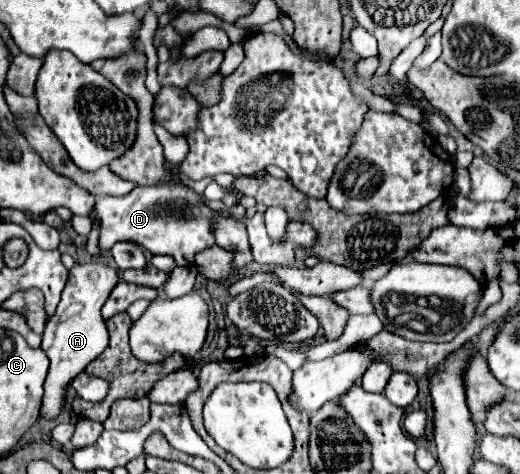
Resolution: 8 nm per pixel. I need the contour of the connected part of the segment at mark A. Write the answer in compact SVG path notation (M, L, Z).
M92 261L86 265L74 265L70 269L68 283L62 291L62 299L58 303L56 313L46 321L42 333L42 351L50 359L50 373L46 379L46 393L42 397L40 417L46 421L56 421L66 405L66 391L72 383L72 377L84 371L84 367L94 361L108 345L108 331L106 323L100 315L104 301L108 299L110 291L118 283L116 269L108 267L102 261Z

